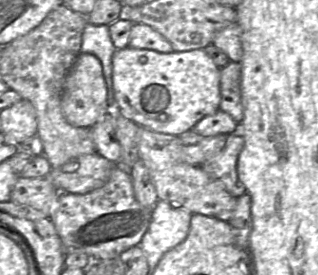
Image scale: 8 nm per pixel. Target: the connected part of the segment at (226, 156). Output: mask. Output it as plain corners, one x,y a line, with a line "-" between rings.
240,132
227,136
224,148
202,164
204,170
220,180
234,197
246,193
246,187
238,175
238,159
244,147
244,137

